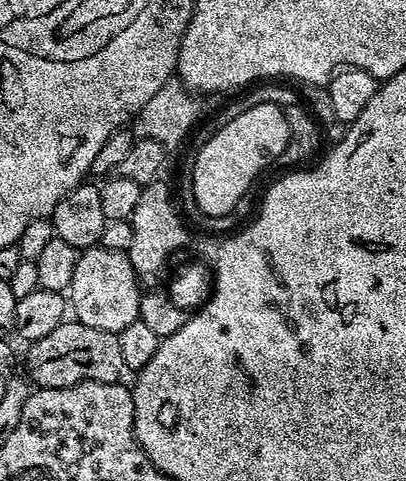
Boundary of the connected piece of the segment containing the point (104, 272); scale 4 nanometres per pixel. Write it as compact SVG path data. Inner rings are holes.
M101 245L87 247L79 254L76 261L76 273L72 273L72 285L68 292L69 310L77 322L92 325L92 329L104 329L115 333L123 331L126 326L132 325L132 321L139 319L138 310L143 292L138 291L138 282L140 282L140 276L135 271L127 252L108 249Z

